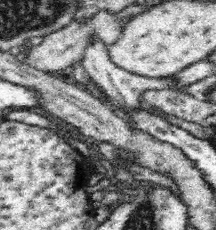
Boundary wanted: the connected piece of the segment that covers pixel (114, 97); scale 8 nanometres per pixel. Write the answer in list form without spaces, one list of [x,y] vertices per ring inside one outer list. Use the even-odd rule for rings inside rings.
[[[91,36],[86,48],[83,50],[83,57],[81,59],[82,65],[89,74],[89,77],[93,83],[97,84],[97,87],[101,88],[101,93],[105,105],[111,108],[111,111],[115,114],[128,119],[128,113],[132,109],[142,107],[141,97],[145,91],[173,88],[172,81],[168,78],[148,78],[145,76],[137,76],[133,72],[127,71],[123,68],[117,67],[110,59],[108,46],[105,45],[103,40],[99,39],[99,36]]]

